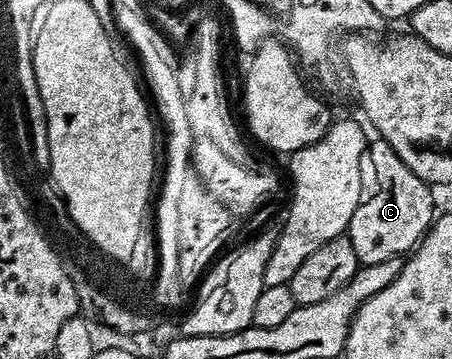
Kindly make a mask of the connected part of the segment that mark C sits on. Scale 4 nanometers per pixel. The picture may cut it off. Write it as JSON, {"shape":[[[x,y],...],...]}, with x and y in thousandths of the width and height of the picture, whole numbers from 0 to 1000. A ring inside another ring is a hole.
{"shape":[[[827,387],[812,412],[814,454],[825,454],[834,526],[801,554],[768,638],[768,660],[801,738],[876,724],[912,705],[949,643],[960,610],[951,515],[929,501],[865,418],[854,390]]]}

